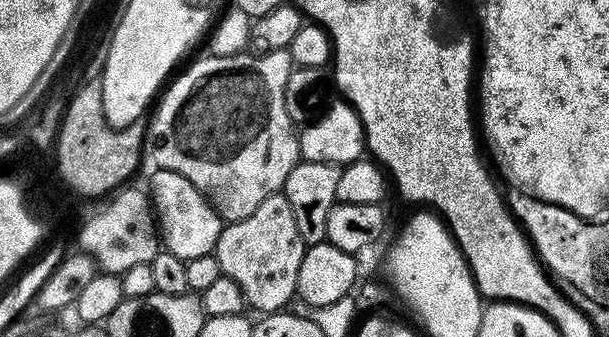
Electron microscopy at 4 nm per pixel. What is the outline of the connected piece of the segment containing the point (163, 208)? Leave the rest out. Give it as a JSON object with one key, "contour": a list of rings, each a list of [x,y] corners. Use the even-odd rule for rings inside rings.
{"contour":[[[160,169],[152,172],[148,190],[151,192],[152,209],[159,228],[160,242],[164,250],[180,259],[194,259],[214,254],[223,220],[210,205],[209,200],[187,177]]]}

